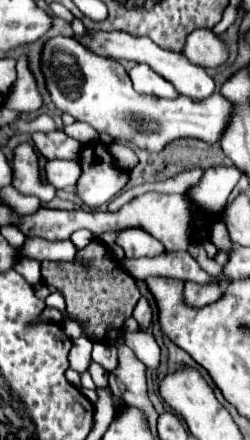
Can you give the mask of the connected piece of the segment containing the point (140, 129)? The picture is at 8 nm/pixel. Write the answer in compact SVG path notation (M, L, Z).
M53 37L43 45L41 71L47 91L59 111L89 123L97 133L107 133L115 143L133 143L151 153L159 153L171 141L183 137L213 145L221 141L233 117L233 103L223 97L221 91L215 91L215 95L203 103L195 103L183 95L175 101L139 95L131 87L131 79L121 63L93 55L71 37Z

